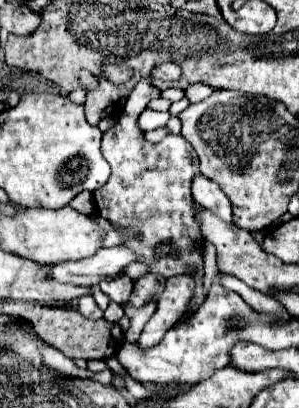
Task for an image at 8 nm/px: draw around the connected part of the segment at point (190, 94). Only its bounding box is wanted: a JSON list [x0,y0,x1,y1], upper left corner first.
[185,84,213,104]

